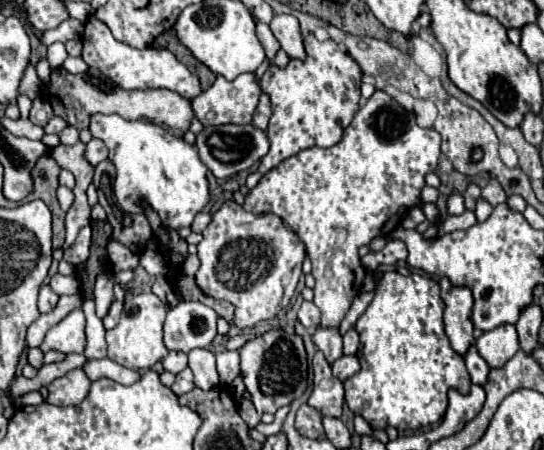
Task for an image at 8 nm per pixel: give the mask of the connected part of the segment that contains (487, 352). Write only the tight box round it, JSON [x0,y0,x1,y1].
[476,324,520,368]

